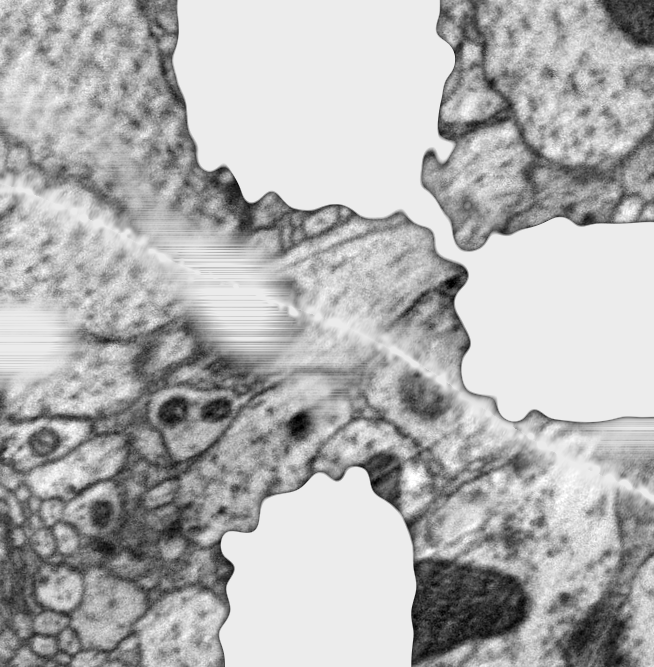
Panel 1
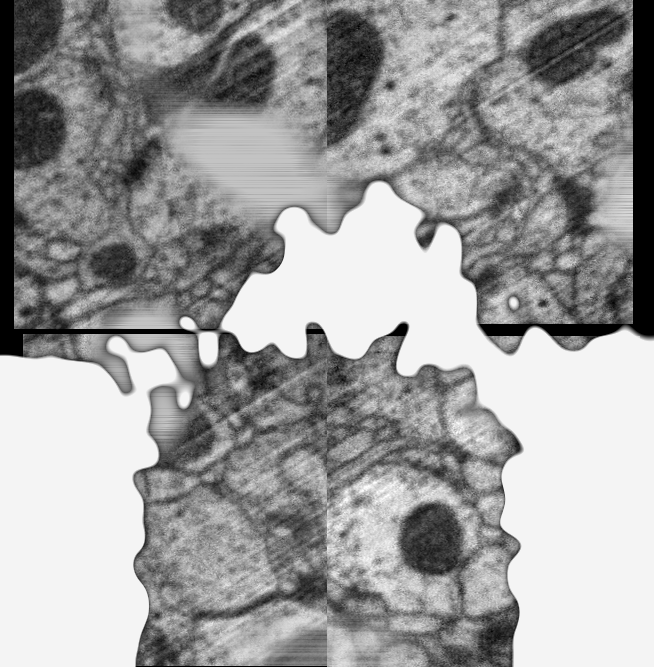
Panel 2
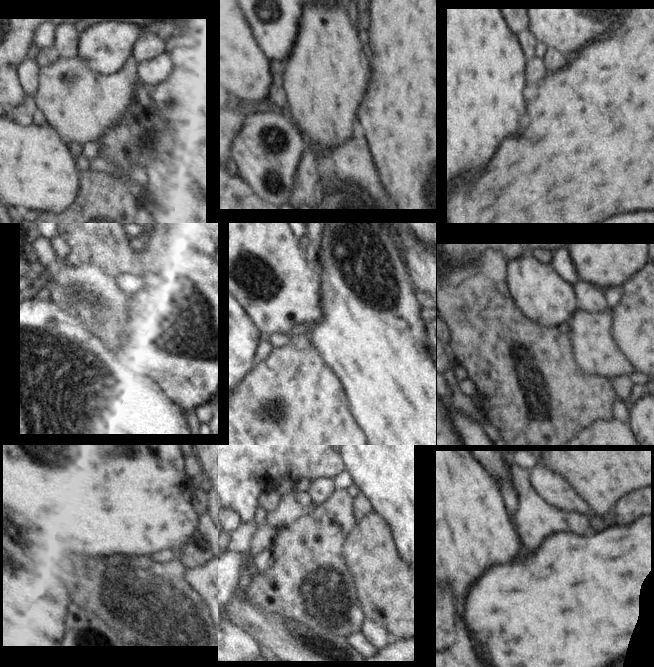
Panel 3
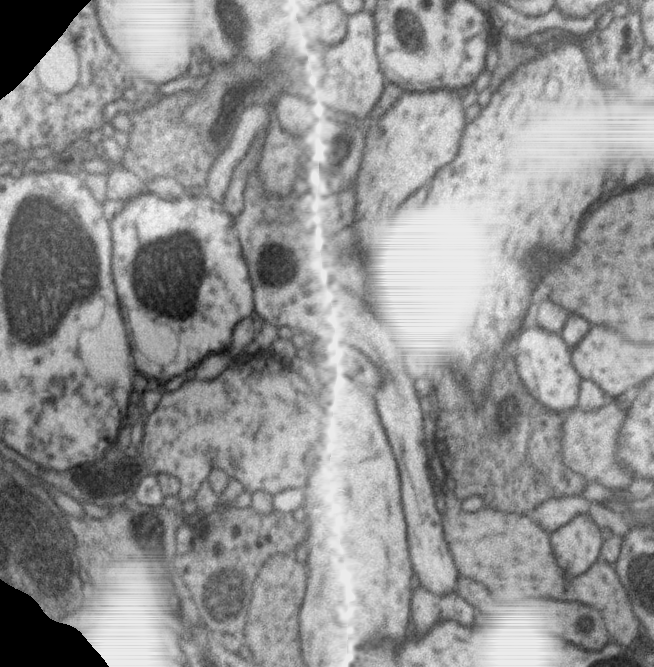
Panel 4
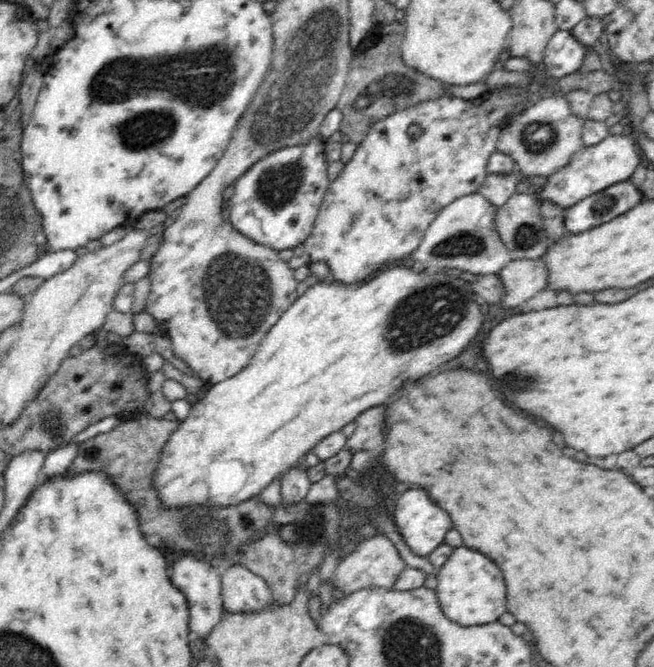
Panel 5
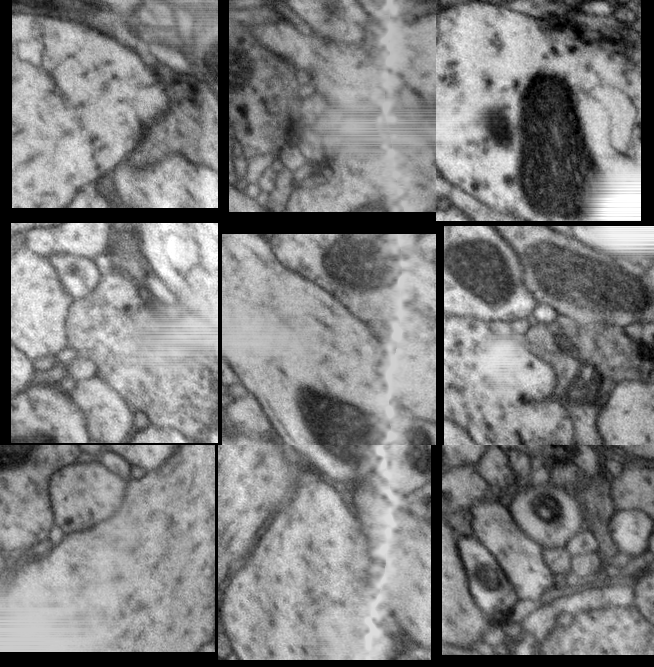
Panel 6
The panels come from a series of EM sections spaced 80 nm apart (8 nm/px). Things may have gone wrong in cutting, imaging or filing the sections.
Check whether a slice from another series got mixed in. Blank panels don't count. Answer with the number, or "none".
2

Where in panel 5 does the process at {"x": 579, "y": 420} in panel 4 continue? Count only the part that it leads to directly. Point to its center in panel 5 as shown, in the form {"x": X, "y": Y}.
{"x": 376, "y": 563}

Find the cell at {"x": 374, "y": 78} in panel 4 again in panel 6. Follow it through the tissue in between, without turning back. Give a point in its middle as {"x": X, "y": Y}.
{"x": 523, "y": 560}

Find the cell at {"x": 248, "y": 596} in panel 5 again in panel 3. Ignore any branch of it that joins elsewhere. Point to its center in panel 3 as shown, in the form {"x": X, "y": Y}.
{"x": 554, "y": 490}

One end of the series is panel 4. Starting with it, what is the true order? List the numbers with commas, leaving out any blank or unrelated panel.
4, 3, 1, 6, 5

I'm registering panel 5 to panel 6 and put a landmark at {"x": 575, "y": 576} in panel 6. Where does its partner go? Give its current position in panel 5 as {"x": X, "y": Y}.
{"x": 612, "y": 116}

